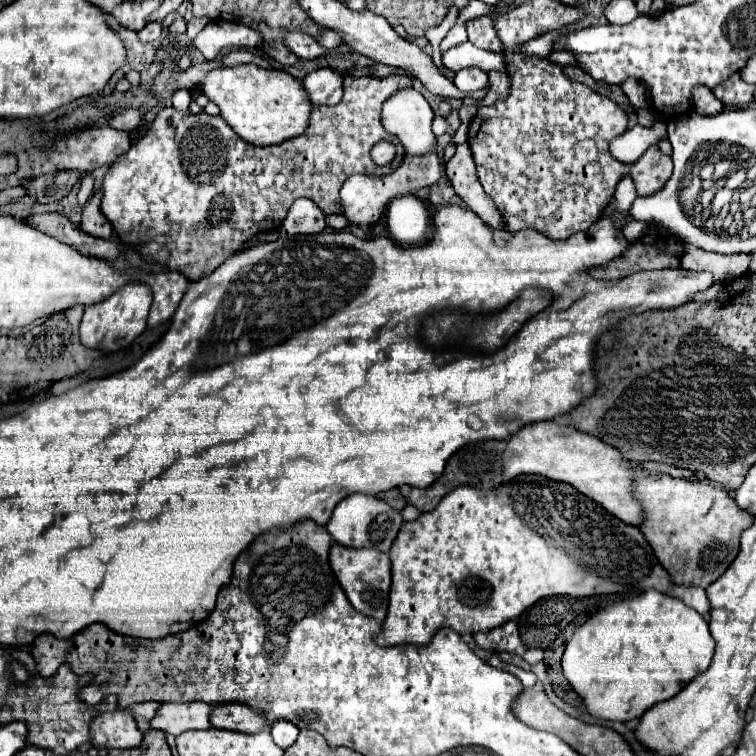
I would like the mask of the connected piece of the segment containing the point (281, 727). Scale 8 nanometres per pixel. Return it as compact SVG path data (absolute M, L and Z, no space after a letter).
M277 720L271 726L271 736L273 736L275 744L281 746L283 750L289 748L297 740L297 734L299 734L297 726L293 722L289 722L289 720Z

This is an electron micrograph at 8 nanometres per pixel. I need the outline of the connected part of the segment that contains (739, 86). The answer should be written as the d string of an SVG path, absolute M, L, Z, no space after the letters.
M733 74L729 80L725 80L723 84L719 84L717 88L713 88L713 94L725 106L743 108L749 102L753 102L753 90L755 90L753 84L747 84L747 82L741 80L739 74Z

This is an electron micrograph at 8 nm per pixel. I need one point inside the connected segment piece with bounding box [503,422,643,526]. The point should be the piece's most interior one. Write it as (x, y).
(547, 449)

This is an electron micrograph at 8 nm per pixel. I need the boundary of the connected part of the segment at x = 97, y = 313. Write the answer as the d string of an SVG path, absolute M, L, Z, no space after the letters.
M129 282L121 290L113 292L113 296L105 298L99 304L85 306L85 314L81 320L81 342L87 348L101 348L105 352L115 352L121 346L133 342L147 326L147 314L153 302L153 292L145 282Z

